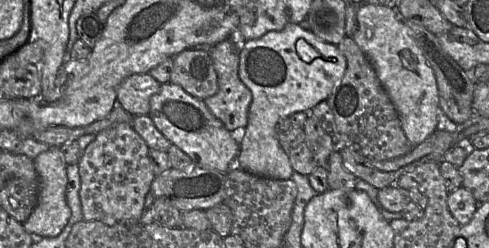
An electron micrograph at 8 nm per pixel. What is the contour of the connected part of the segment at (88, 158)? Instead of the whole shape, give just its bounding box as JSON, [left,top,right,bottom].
[78,123,155,225]

